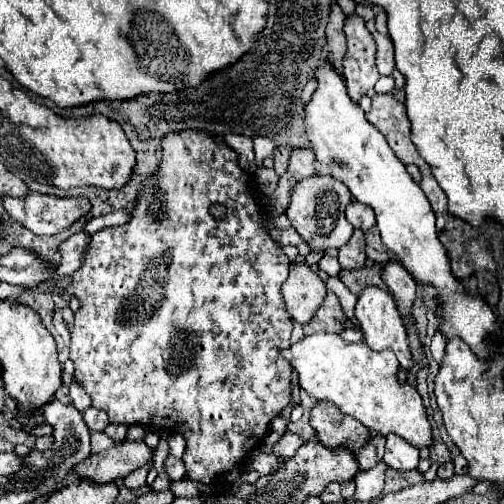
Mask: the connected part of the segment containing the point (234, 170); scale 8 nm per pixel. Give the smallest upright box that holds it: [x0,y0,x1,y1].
[70,131,292,495]

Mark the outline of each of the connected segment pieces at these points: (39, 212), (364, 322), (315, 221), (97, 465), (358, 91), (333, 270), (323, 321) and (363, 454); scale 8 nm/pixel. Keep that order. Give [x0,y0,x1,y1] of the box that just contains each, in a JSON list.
[[2,193,90,235],[354,287,412,373],[286,177,354,251],[74,441,154,483],[344,15,380,103],[318,255,342,277],[304,293,352,335],[356,435,384,469]]

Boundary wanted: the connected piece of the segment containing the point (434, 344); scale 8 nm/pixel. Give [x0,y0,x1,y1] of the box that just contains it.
[430,329,446,364]

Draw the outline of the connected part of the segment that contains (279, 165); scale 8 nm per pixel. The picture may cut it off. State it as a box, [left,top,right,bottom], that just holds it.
[274,147,290,177]

